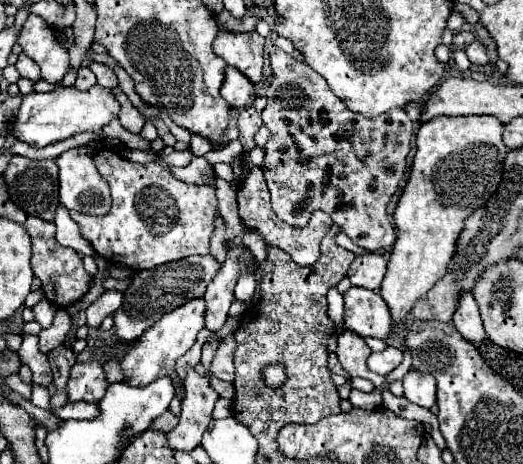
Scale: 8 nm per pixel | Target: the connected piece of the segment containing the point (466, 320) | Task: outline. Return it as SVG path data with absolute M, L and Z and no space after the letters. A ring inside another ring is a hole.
M464 294L460 298L458 312L454 314L452 324L462 334L464 340L470 340L470 344L482 346L482 344L488 342L488 334L486 334L486 330L482 326L480 312L478 312L478 304L472 298L472 294Z

